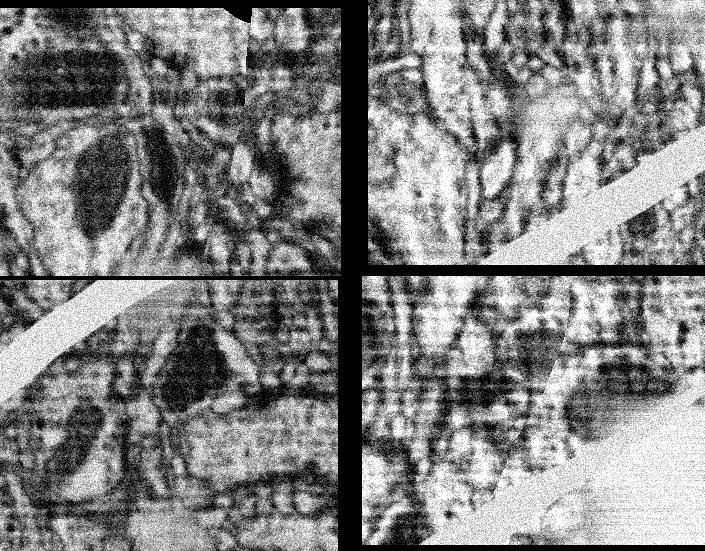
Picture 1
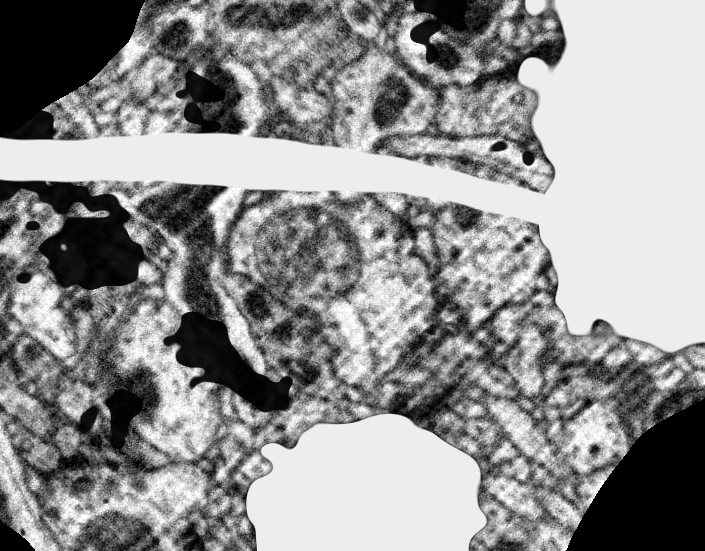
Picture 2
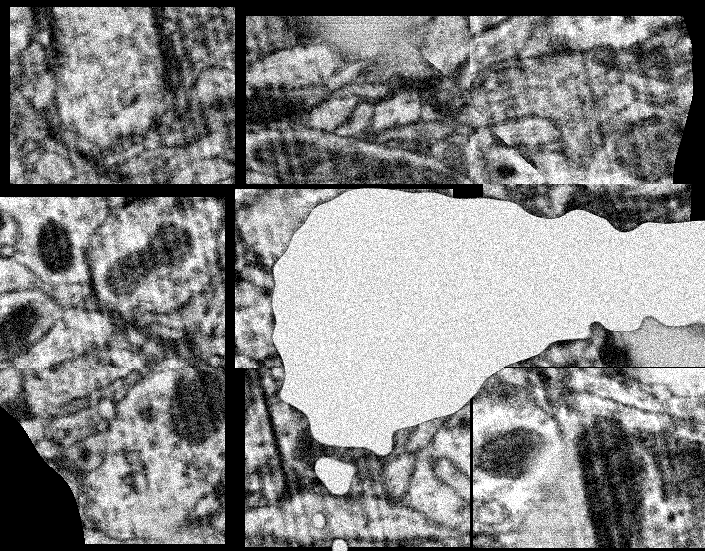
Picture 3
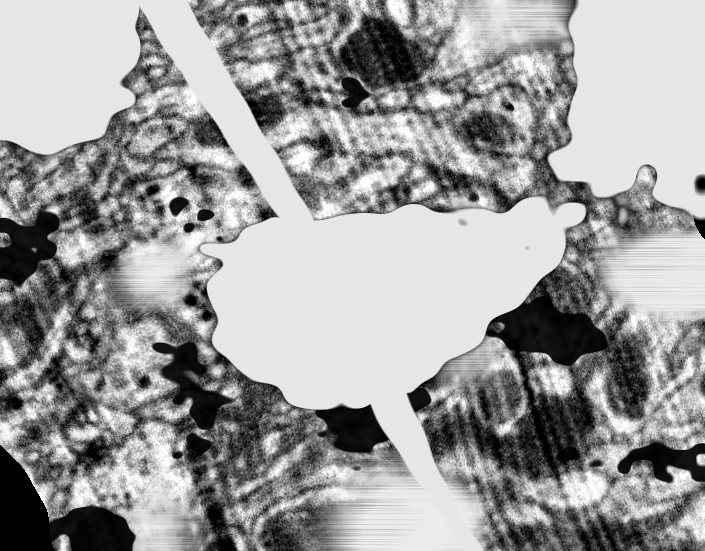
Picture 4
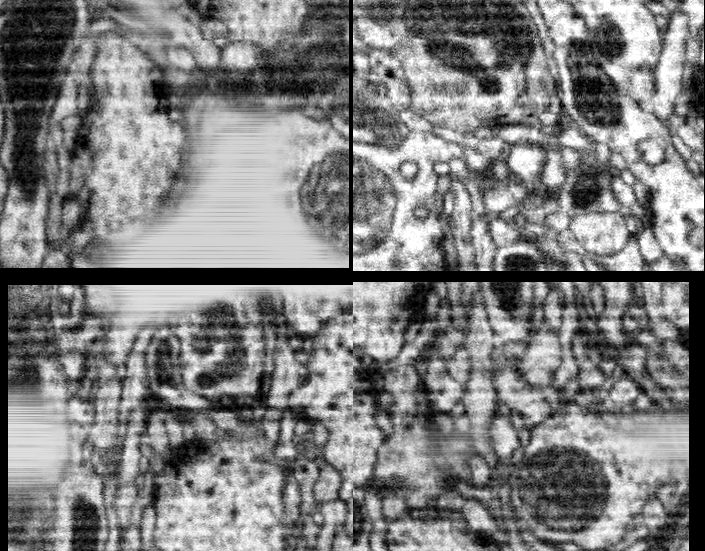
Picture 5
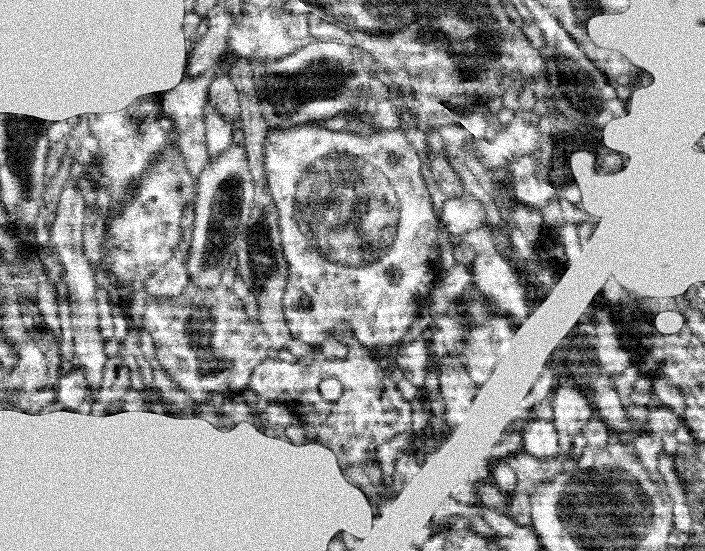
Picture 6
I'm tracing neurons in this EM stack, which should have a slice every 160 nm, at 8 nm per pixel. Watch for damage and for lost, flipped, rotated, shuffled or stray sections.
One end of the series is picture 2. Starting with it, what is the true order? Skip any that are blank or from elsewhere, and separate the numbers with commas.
2, 6, 5, 3, 1, 4

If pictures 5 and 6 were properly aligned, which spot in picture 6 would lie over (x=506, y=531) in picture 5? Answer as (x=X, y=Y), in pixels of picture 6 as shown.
(x=547, y=545)

